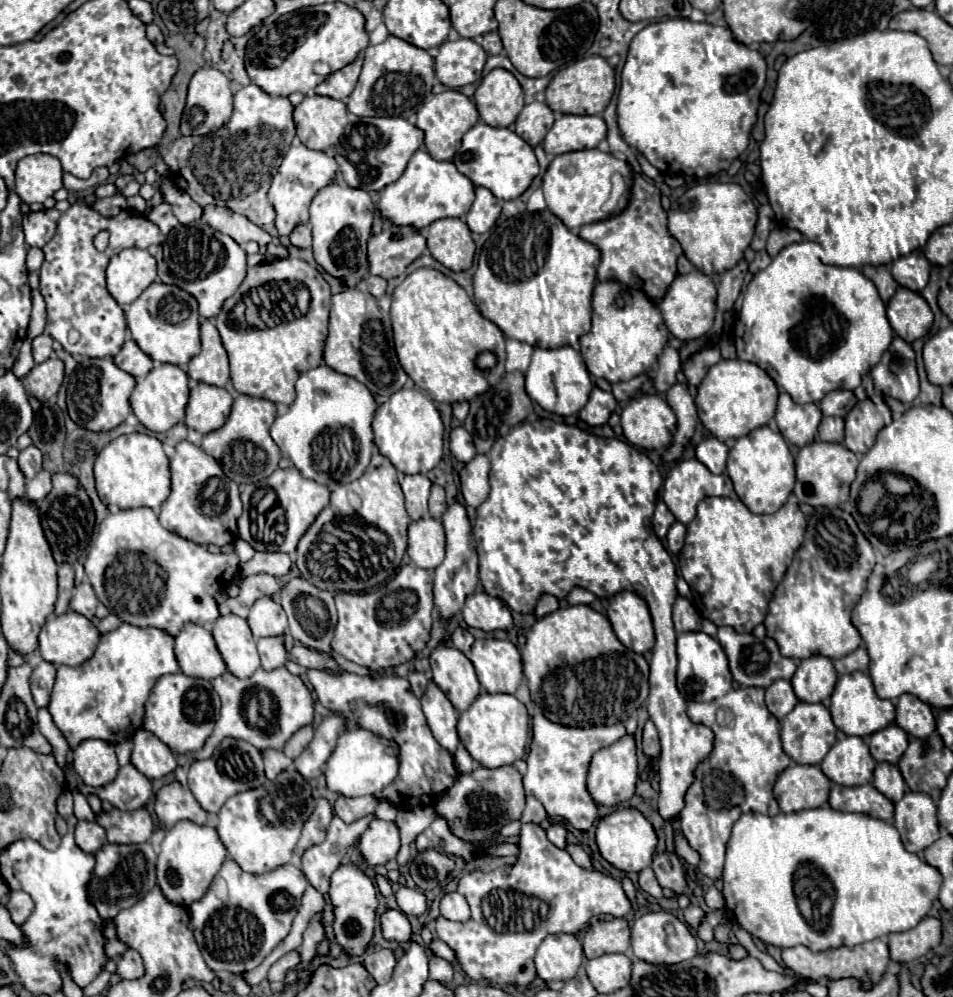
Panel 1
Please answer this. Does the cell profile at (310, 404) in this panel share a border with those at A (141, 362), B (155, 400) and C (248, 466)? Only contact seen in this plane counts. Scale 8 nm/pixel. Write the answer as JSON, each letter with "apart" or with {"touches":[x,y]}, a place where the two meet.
{"A":"apart","B":"apart","C":{"touches":[273,439]}}

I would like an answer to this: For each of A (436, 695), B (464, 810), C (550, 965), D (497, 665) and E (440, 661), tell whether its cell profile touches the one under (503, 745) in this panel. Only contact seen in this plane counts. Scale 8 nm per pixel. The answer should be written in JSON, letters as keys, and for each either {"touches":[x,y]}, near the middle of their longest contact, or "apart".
{"A":{"touches":[457,730]},"B":{"touches":[494,767]},"C":"apart","D":{"touches":[495,692]},"E":{"touches":[472,703]}}

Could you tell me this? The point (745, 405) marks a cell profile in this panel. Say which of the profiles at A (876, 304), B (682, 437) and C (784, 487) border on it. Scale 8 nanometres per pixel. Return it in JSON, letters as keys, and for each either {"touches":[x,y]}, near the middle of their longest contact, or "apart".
{"A":{"touches":[763,371]},"B":{"touches":[696,410]},"C":{"touches":[749,432]}}

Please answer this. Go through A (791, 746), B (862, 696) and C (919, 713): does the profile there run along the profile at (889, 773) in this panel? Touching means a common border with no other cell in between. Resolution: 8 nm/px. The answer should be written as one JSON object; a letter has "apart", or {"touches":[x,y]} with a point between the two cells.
{"A":"apart","B":"apart","C":"apart"}

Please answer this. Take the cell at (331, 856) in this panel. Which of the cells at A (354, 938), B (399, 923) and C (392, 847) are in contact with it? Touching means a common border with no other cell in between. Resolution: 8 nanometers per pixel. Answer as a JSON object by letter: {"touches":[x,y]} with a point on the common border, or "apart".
{"A":{"touches":[329,886]},"B":"apart","C":{"touches":[366,827]}}

